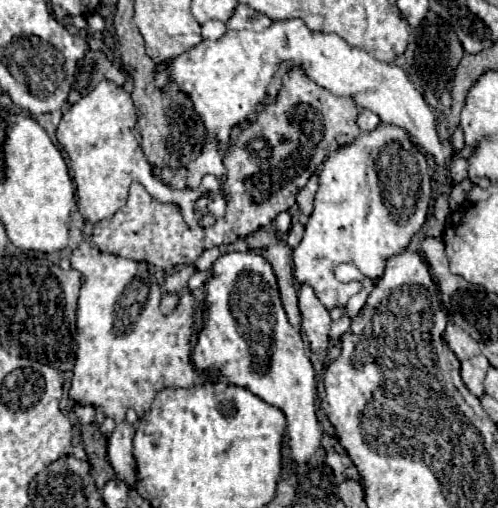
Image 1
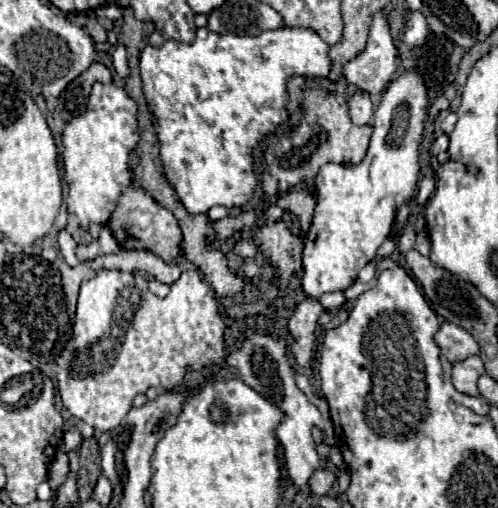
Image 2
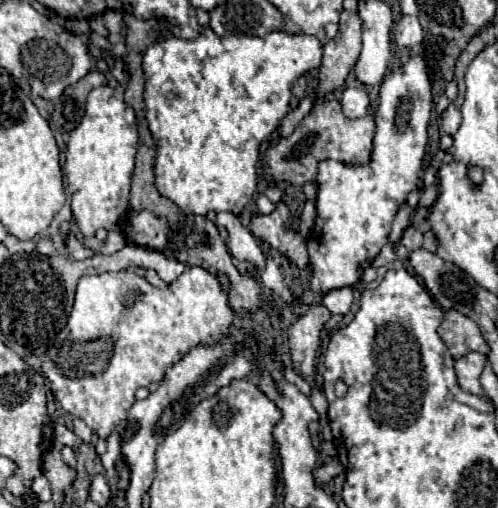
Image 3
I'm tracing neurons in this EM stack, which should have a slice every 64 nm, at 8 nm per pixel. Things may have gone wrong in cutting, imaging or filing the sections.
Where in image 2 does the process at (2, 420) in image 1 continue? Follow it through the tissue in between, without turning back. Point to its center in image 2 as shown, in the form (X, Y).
(8, 418)

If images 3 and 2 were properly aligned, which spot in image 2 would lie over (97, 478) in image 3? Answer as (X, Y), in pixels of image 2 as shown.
(98, 478)

